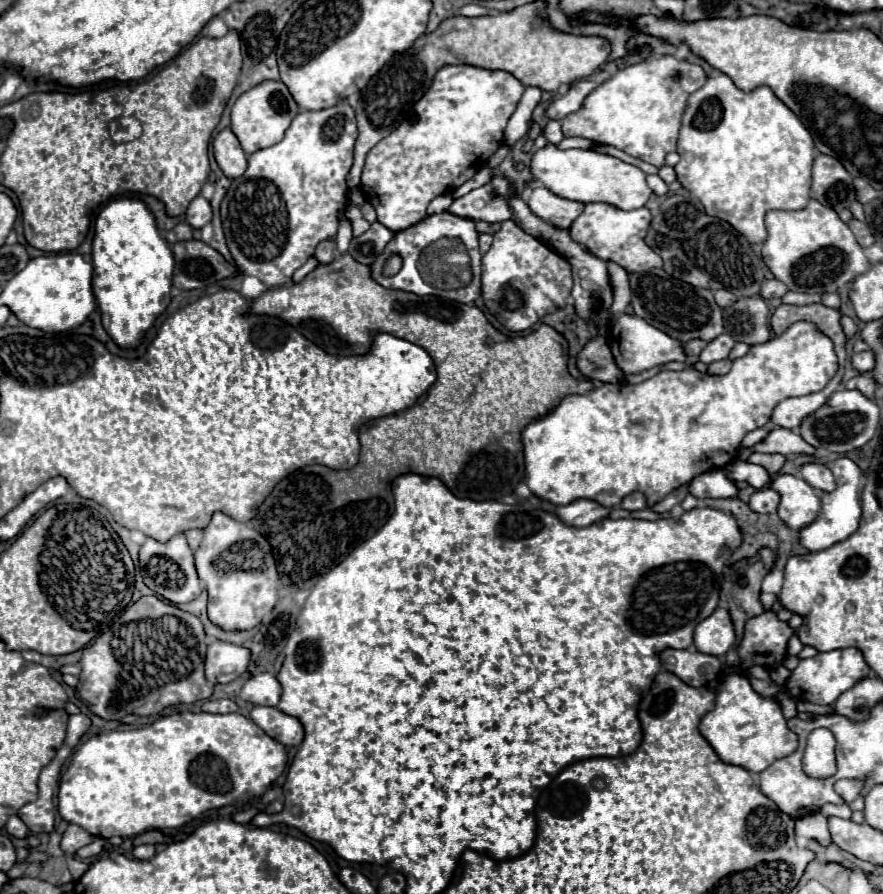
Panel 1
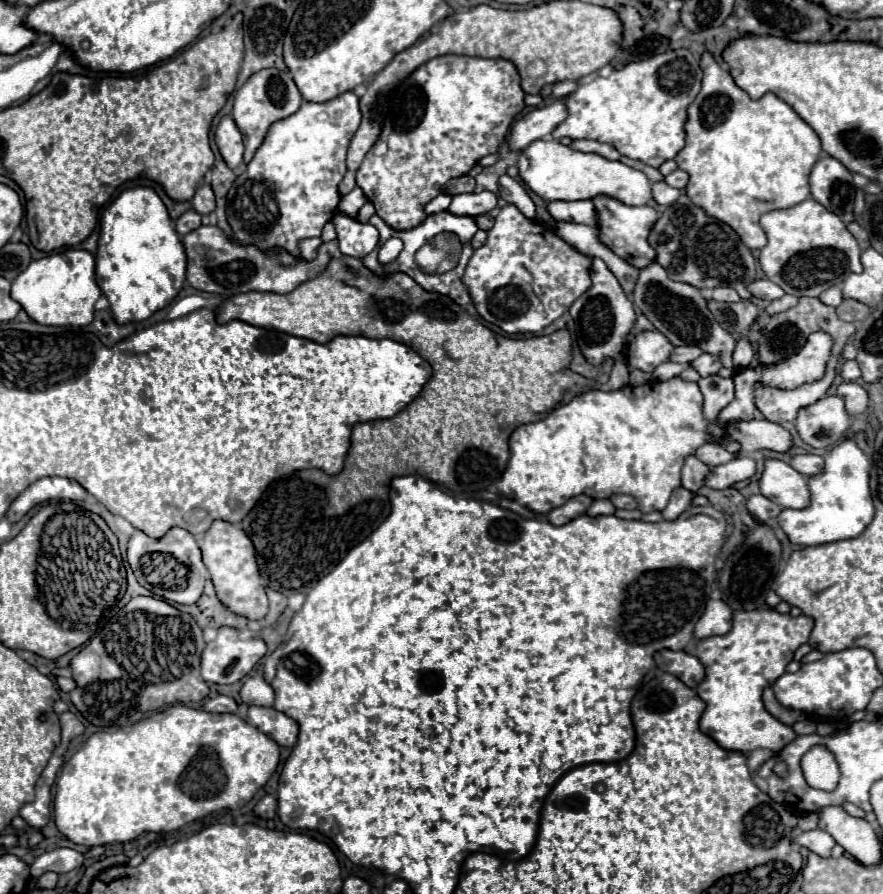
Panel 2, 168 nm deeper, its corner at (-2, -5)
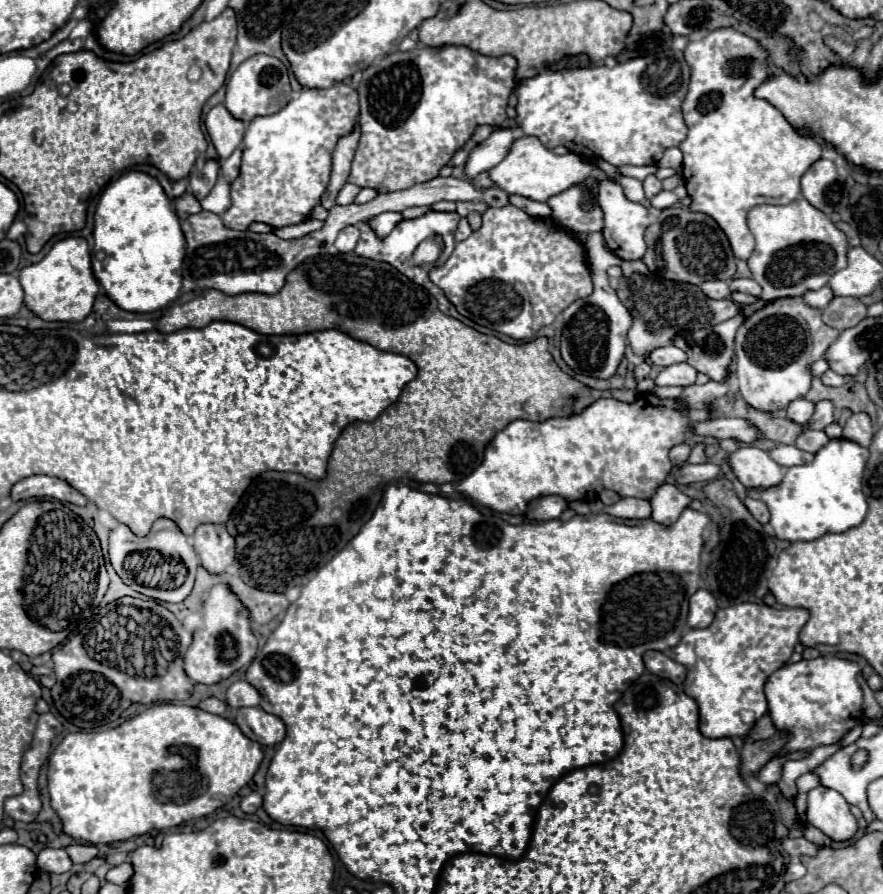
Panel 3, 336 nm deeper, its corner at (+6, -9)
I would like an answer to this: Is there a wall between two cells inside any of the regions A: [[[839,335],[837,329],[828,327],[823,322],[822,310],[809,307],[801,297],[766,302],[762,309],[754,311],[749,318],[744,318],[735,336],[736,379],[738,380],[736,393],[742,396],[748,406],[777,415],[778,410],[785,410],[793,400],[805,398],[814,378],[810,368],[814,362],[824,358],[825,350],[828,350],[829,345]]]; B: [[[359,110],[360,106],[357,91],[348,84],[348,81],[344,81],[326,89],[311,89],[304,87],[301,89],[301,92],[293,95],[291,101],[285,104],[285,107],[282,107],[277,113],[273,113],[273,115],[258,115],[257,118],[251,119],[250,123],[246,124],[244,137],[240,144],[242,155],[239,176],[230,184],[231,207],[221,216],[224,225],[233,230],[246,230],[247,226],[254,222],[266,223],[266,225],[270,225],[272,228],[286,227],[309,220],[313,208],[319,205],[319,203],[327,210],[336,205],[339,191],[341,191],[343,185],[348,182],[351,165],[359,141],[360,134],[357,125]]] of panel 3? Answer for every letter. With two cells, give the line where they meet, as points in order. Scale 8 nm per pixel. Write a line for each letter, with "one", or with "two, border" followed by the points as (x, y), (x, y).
A: one
B: two, border (356, 124), (349, 134), (334, 145), (328, 183), (319, 199), (320, 202)

